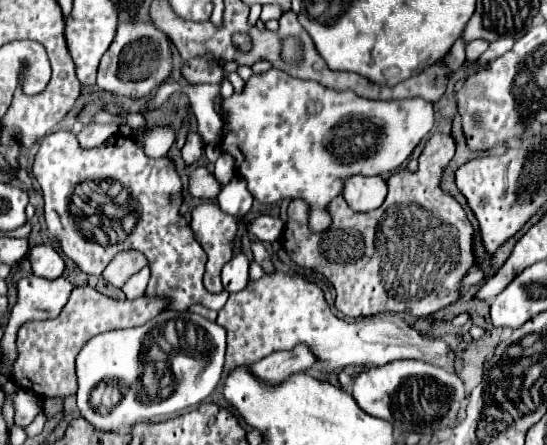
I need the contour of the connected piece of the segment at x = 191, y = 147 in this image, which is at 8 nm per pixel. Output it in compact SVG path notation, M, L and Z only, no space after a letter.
M189 134L189 136L187 136L187 144L185 144L183 150L181 150L183 160L185 160L187 164L195 164L195 162L199 160L201 152L203 152L203 138L201 138L199 134Z

